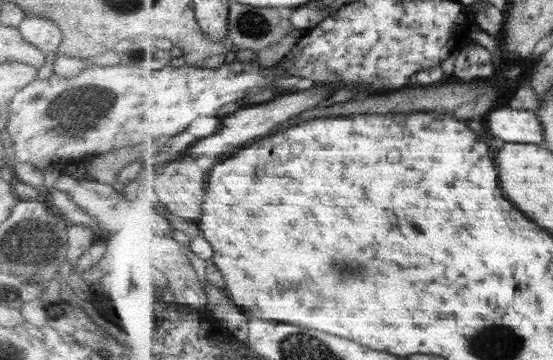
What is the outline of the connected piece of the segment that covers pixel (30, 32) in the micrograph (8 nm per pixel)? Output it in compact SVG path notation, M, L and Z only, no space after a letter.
M25 16L16 28L29 45L33 45L45 55L57 51L61 35L51 21L35 16Z

